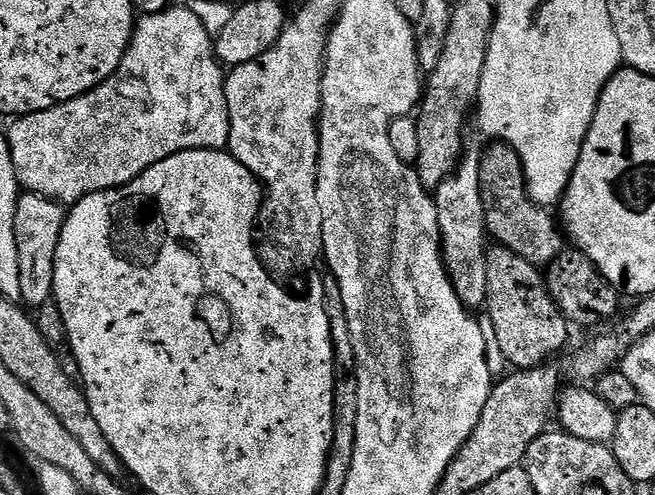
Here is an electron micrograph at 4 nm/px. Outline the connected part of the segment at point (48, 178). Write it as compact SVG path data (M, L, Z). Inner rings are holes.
M170 6L165 12L149 16L141 15L132 29L132 41L118 66L118 70L114 70L114 74L110 78L106 78L106 82L102 82L94 90L90 90L70 102L62 102L50 110L31 112L29 116L21 116L9 123L12 125L6 129L6 135L10 146L10 158L14 162L16 180L21 189L36 192L39 196L50 198L58 204L71 206L95 192L105 192L111 188L121 188L123 184L129 184L134 178L138 178L146 170L150 170L150 166L154 166L179 152L202 150L203 148L227 149L232 120L228 116L228 99L224 89L225 79L226 68L216 57L214 38L206 30L206 26L202 26L202 22L198 22L198 14L194 14L191 7Z

